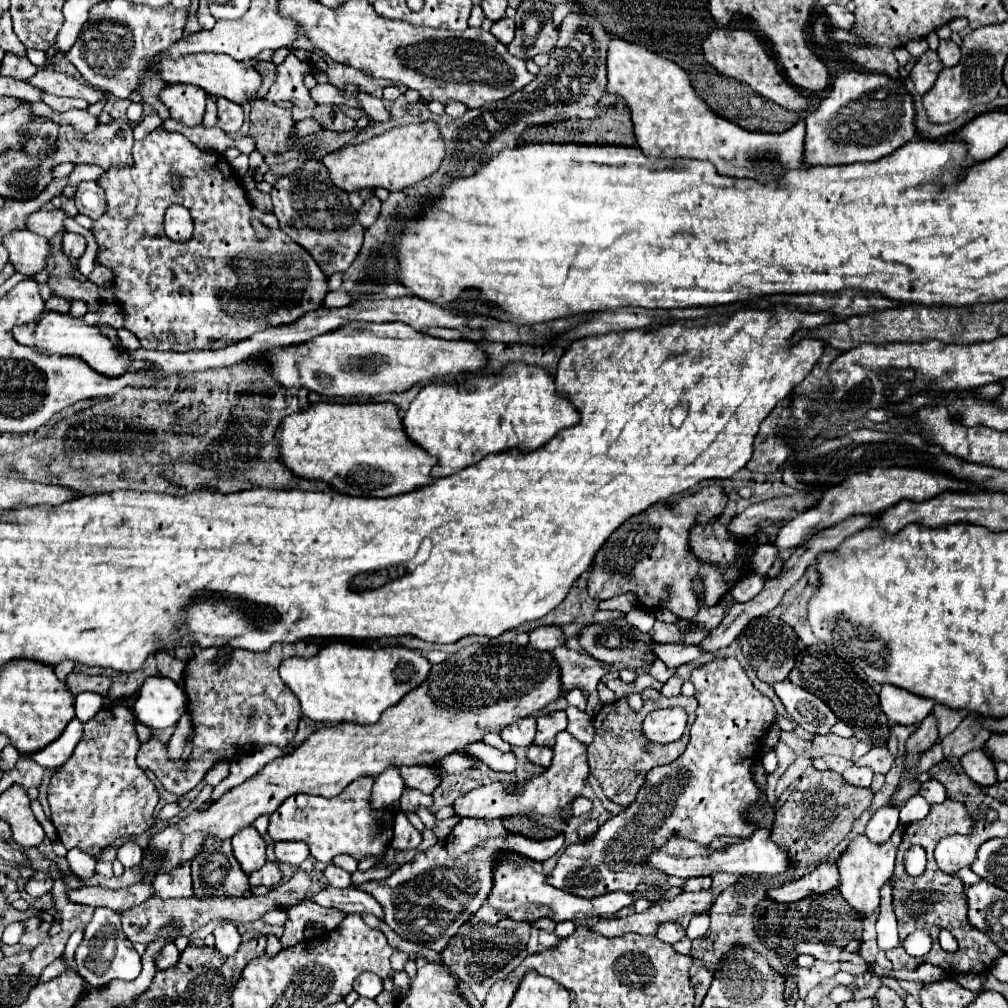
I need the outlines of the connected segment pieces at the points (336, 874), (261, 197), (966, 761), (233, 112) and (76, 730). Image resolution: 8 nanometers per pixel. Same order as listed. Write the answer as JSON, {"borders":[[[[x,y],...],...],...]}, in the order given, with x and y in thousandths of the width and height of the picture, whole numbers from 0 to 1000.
{"borders":[[[[326,857],[320,867],[326,873],[326,879],[330,879],[330,881],[344,881],[344,879],[348,879],[348,873],[346,873],[348,867],[338,863],[338,861],[334,861],[334,859],[330,859],[330,857]]],[[[253,187],[253,188],[249,188],[245,194],[247,194],[247,200],[251,202],[251,206],[255,206],[255,208],[259,208],[259,210],[269,210],[269,208],[271,208],[269,194],[267,194],[267,192],[261,192],[261,190],[257,190],[257,188]]],[[[963,744],[953,752],[955,766],[971,780],[983,780],[989,776],[987,756],[975,744]]],[[[215,99],[215,107],[217,107],[217,127],[223,131],[235,131],[241,123],[241,107],[225,99]]],[[[72,712],[66,718],[64,726],[55,736],[51,736],[51,740],[39,744],[39,748],[33,748],[31,754],[35,754],[37,758],[41,758],[45,762],[57,764],[70,752],[78,734],[80,734],[80,716],[76,712]]]]}

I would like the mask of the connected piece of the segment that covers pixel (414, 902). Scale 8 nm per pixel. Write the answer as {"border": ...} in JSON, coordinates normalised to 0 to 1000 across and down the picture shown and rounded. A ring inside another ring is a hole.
{"border":[[[505,827],[503,831],[491,831],[491,835],[483,835],[483,839],[475,839],[469,847],[461,847],[459,851],[449,853],[439,835],[416,845],[410,855],[400,857],[382,873],[370,873],[354,879],[356,883],[364,883],[372,891],[376,891],[382,903],[384,919],[394,925],[398,931],[404,931],[412,937],[424,938],[432,944],[438,944],[445,931],[453,925],[453,921],[469,909],[479,891],[487,885],[487,855],[493,845],[511,843],[523,851],[531,851],[533,855],[541,855],[559,839],[559,827],[545,833],[527,833],[515,827]]]}

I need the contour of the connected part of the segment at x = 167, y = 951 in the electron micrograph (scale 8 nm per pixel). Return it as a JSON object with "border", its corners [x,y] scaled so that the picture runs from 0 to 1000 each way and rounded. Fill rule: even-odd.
{"border":[[[172,935],[166,937],[166,938],[162,940],[162,946],[158,946],[158,960],[162,962],[162,960],[174,958],[174,956],[178,954],[178,948],[180,948],[180,944],[176,942],[176,938],[174,938]]]}

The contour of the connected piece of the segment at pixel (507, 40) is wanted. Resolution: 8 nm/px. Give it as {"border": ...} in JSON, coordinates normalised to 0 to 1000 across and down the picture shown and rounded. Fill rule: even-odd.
{"border":[[[497,18],[497,20],[493,20],[489,24],[489,28],[487,28],[487,34],[495,42],[499,42],[499,44],[507,44],[507,40],[511,36],[511,20],[509,18]]]}

